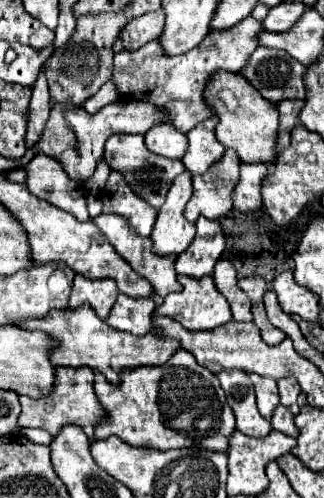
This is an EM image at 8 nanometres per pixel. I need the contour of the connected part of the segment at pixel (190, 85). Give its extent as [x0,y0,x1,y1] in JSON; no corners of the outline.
[113,17,263,133]

